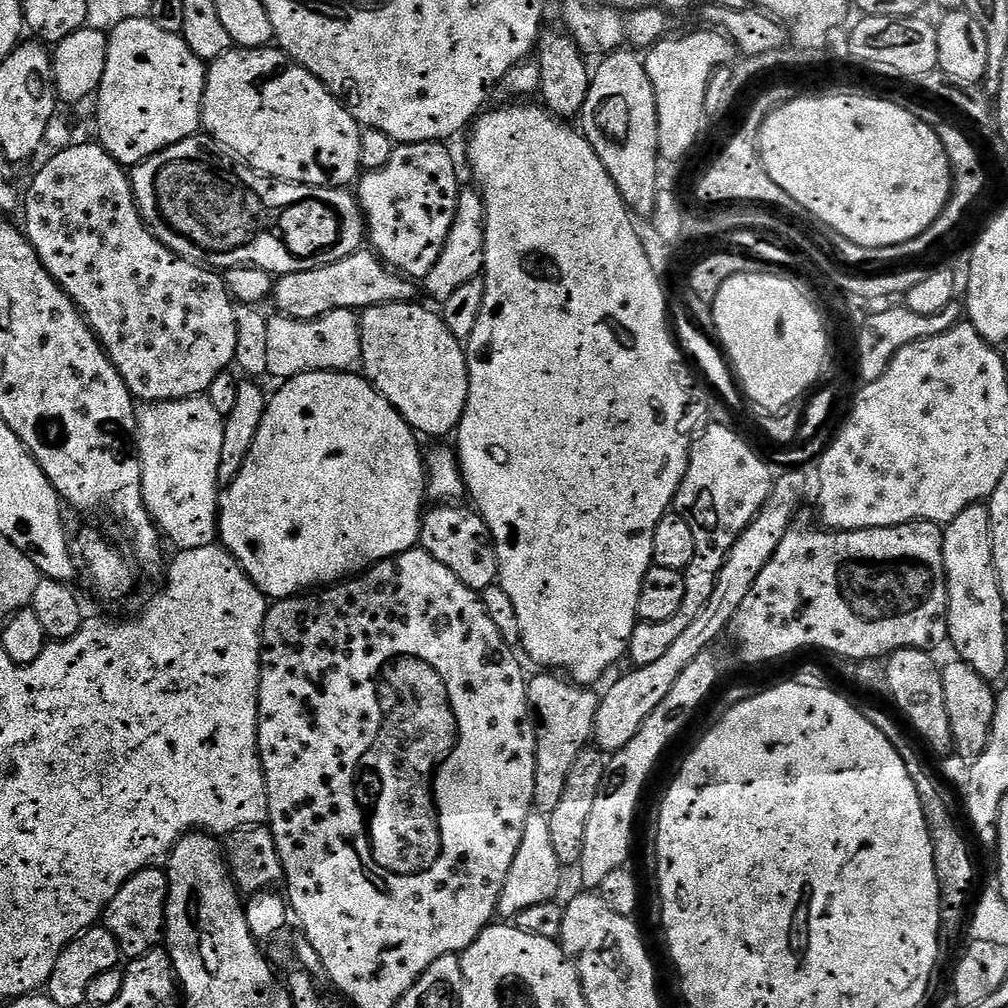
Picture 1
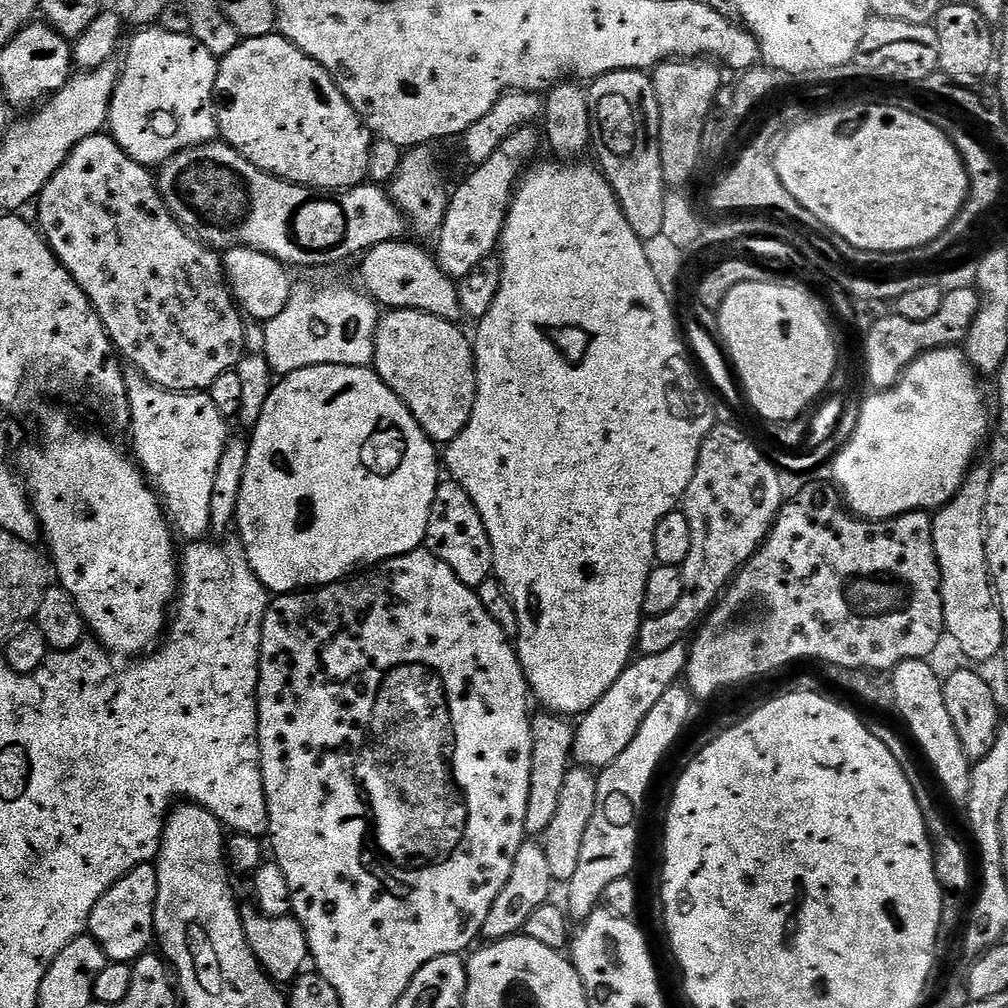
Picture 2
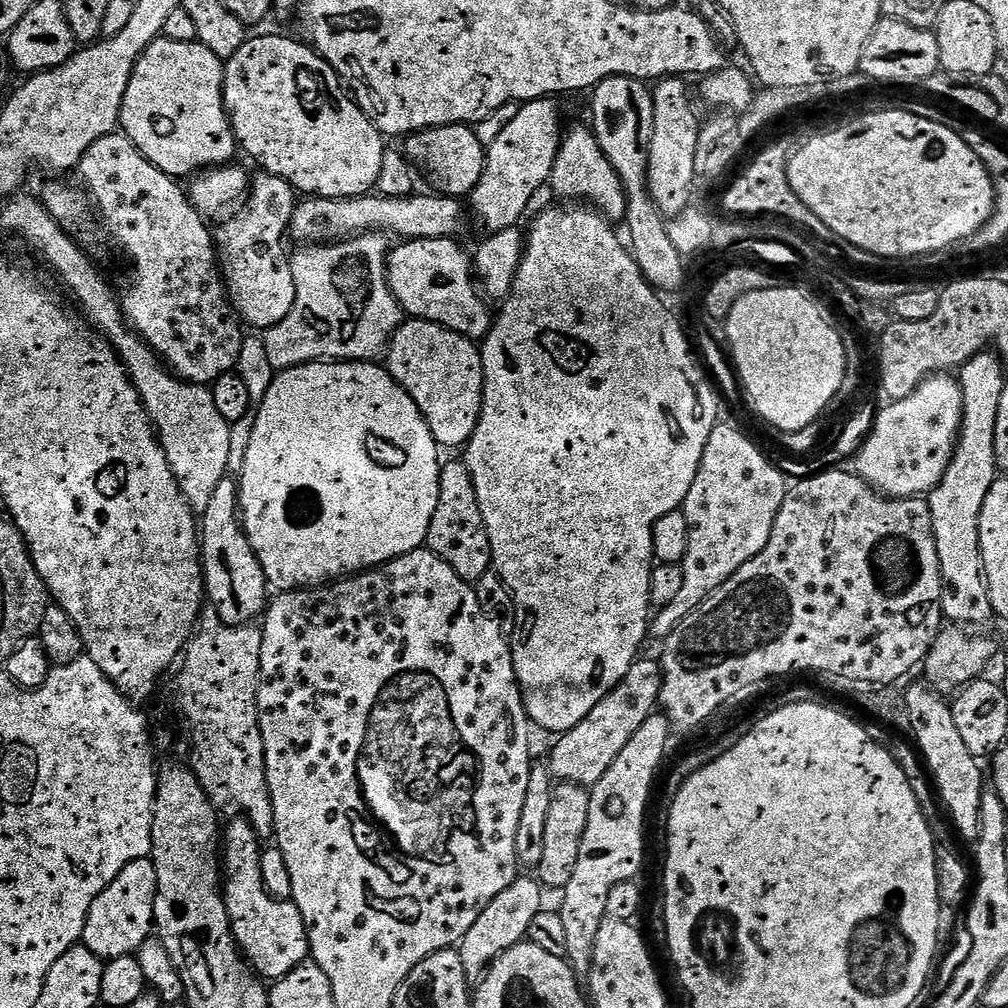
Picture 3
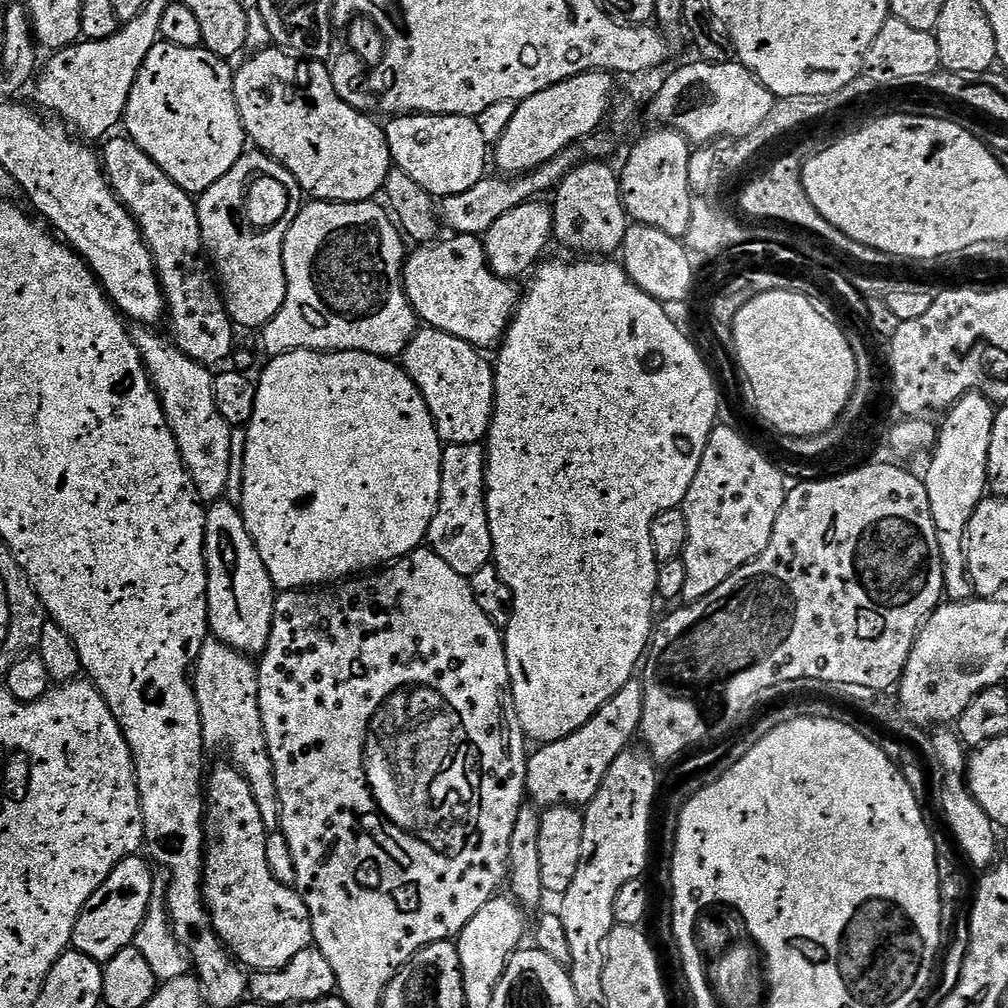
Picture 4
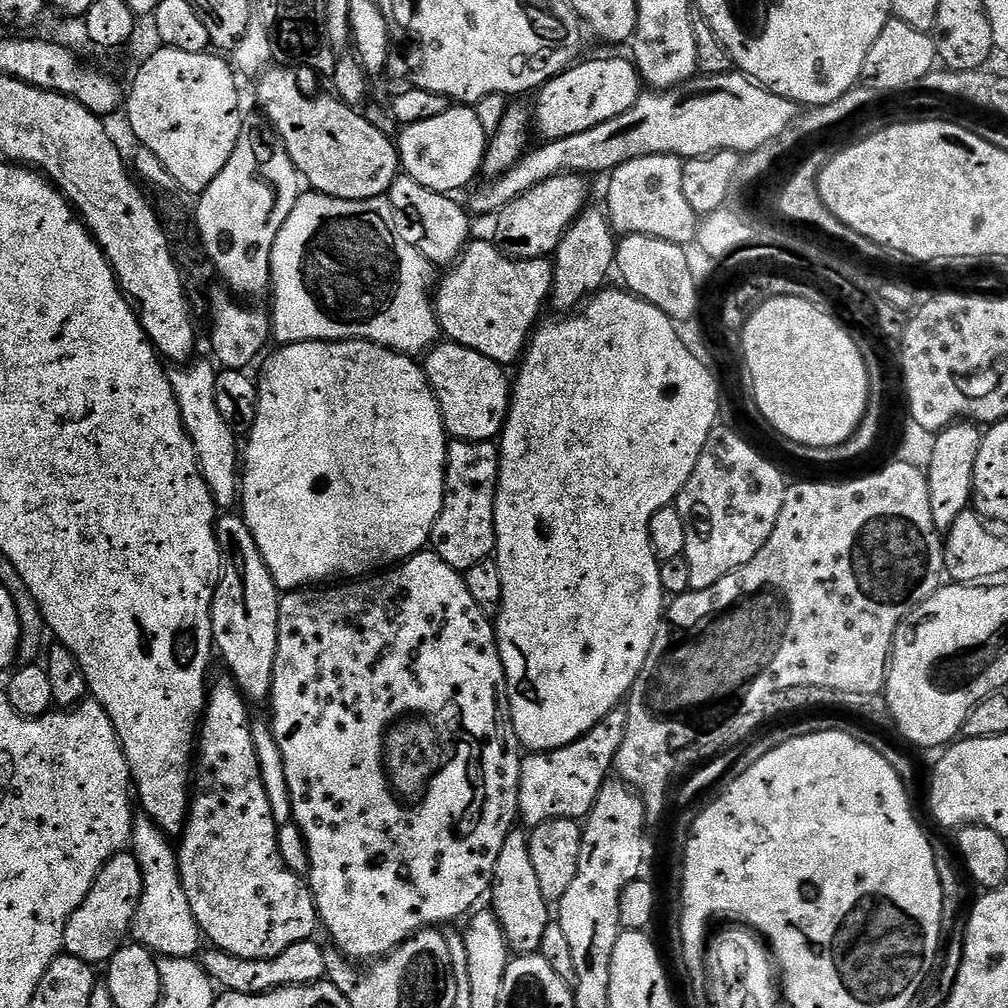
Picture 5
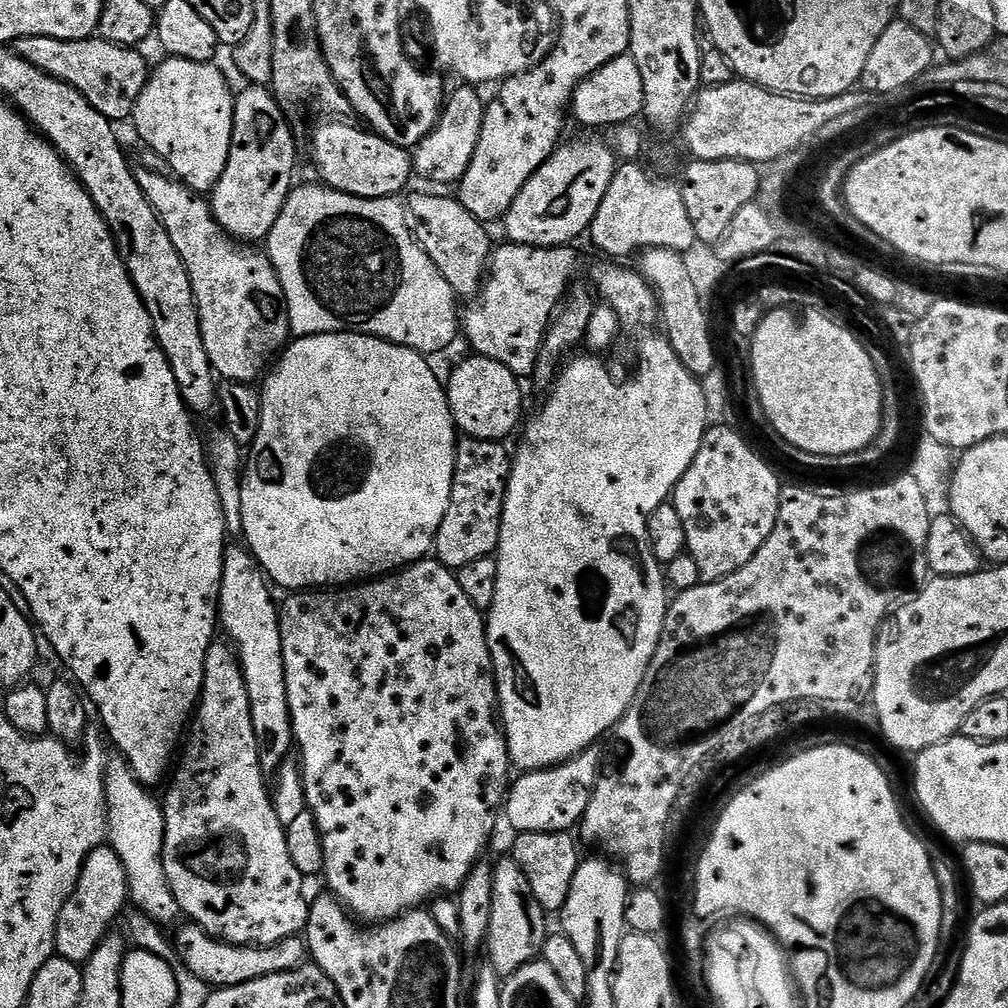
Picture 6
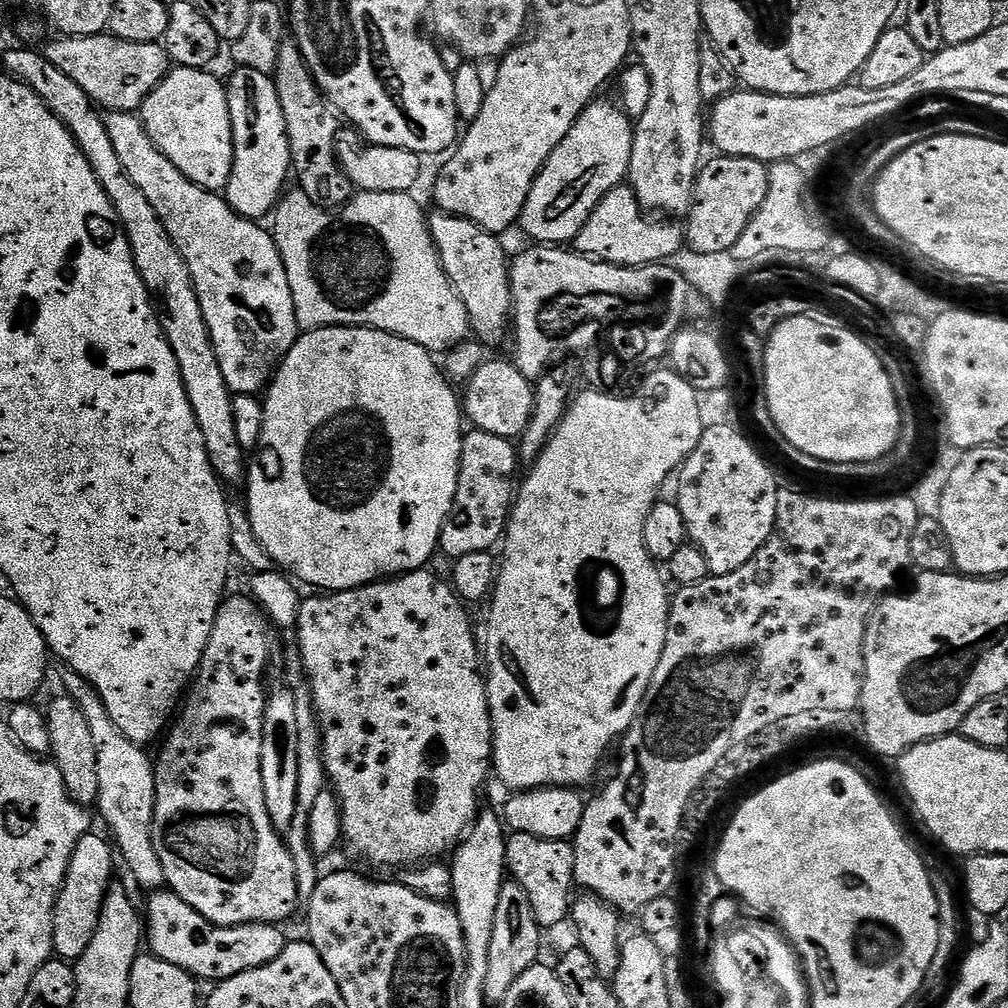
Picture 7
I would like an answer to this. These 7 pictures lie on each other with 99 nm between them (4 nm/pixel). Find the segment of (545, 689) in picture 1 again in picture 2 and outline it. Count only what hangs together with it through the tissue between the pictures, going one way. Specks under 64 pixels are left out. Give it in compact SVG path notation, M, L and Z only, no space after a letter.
M547 710L541 711L541 716L538 714L532 716L532 765L530 766L530 798L526 802L526 822L524 823L524 831L529 837L540 838L543 837L544 831L550 826L550 821L554 819L554 814L558 810L558 802L562 794L562 785L564 785L564 780L566 779L566 774L568 769L573 767L574 757L572 754L572 747L574 746L574 738L576 737L576 729L565 717L555 715Z

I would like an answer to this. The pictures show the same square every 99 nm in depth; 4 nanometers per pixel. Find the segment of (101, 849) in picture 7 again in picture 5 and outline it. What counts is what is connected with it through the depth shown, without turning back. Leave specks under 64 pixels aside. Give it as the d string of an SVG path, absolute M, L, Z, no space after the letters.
M131 851L119 852L98 874L92 884L90 894L70 914L70 922L66 922L63 951L74 958L82 958L82 962L93 966L107 965L119 948L123 948L129 939L131 924L138 910L139 900L143 894L142 870L139 869Z

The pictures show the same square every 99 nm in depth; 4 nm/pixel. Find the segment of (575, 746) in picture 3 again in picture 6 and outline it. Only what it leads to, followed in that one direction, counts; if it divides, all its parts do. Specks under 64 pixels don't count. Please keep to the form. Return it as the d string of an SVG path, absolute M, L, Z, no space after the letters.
M599 747L587 748L582 754L570 757L553 768L526 772L511 781L508 795L502 805L502 816L508 819L513 833L572 832L584 819L586 806L590 806L592 791L600 776L602 756Z

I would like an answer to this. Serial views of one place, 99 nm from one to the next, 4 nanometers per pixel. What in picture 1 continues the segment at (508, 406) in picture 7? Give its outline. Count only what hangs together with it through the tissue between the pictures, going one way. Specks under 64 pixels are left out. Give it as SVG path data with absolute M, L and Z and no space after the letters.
M420 302L402 304L376 304L359 313L360 341L362 342L363 375L398 410L412 431L424 436L451 437L462 422L470 394L468 353L465 345L450 334L443 315L423 308Z

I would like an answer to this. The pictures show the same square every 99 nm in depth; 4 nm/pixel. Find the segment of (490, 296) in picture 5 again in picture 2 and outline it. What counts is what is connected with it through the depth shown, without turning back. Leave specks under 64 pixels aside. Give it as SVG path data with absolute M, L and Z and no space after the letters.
M407 239L382 242L363 253L360 264L360 280L377 305L388 310L409 308L426 314L434 314L443 320L453 322L461 319L460 299L456 289L457 281L441 270L435 255L416 244L407 244Z

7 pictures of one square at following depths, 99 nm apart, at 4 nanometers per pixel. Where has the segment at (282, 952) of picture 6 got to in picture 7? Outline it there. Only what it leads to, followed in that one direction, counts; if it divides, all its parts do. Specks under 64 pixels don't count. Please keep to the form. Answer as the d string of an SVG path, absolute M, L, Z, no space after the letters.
M156 890L148 896L146 909L146 944L150 947L151 955L160 960L170 962L182 970L186 970L197 981L212 980L219 982L234 974L242 974L246 970L254 970L258 966L266 966L272 962L290 943L289 937L284 937L283 927L274 924L239 924L238 926L218 926L210 923L198 910L194 910L178 894L171 890Z

